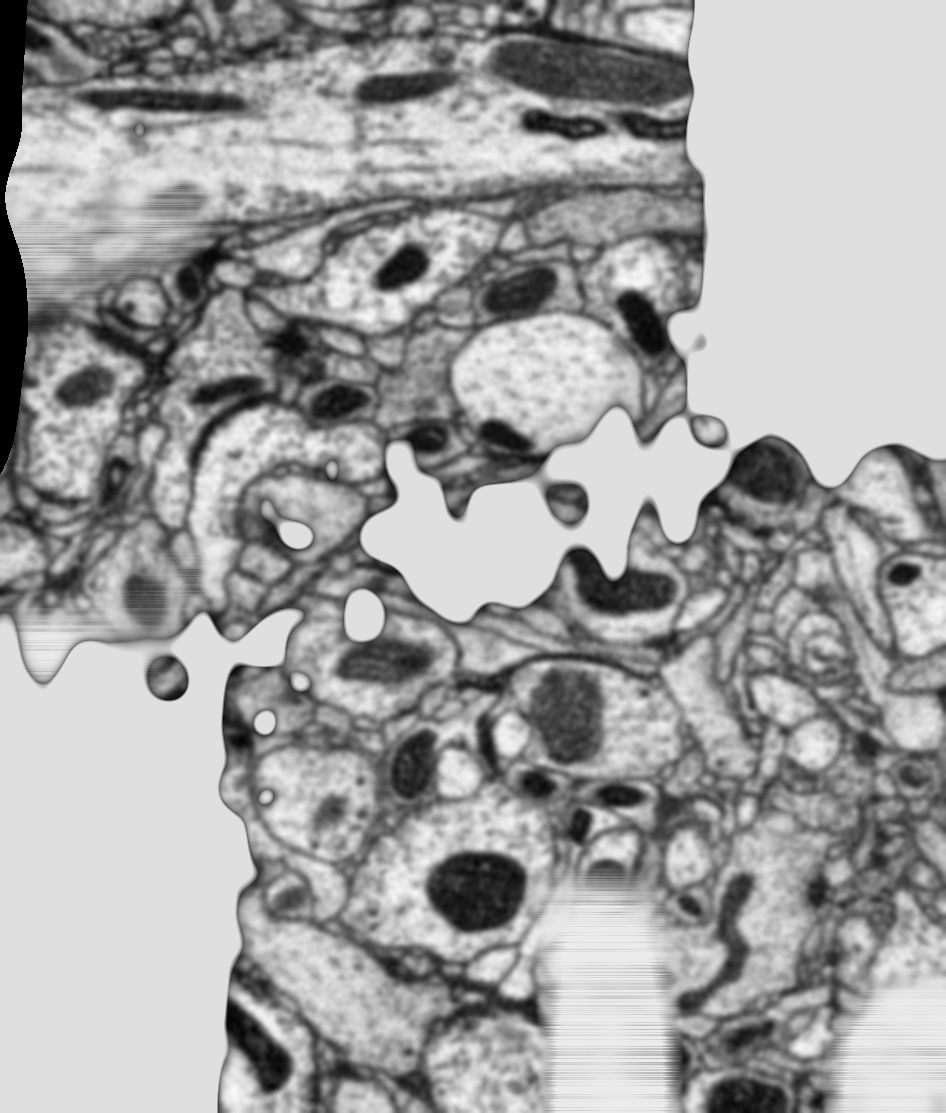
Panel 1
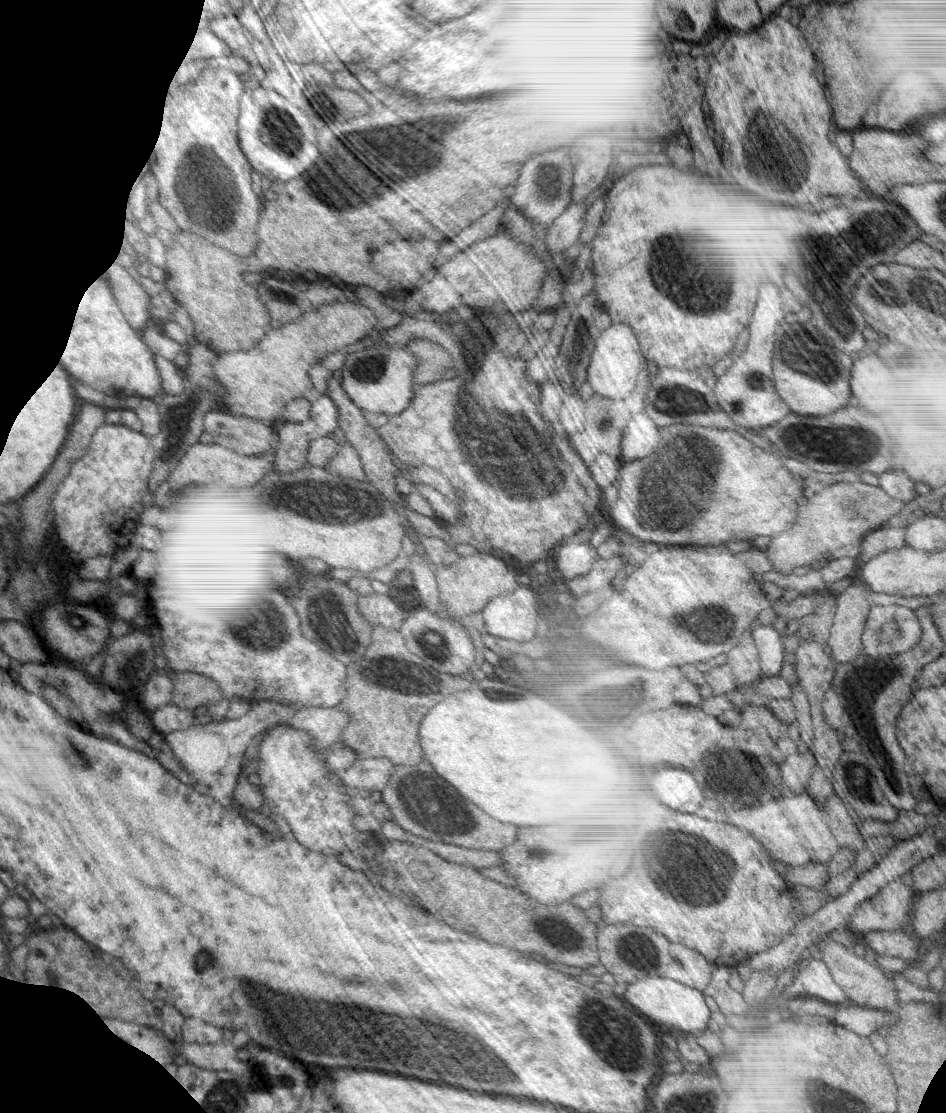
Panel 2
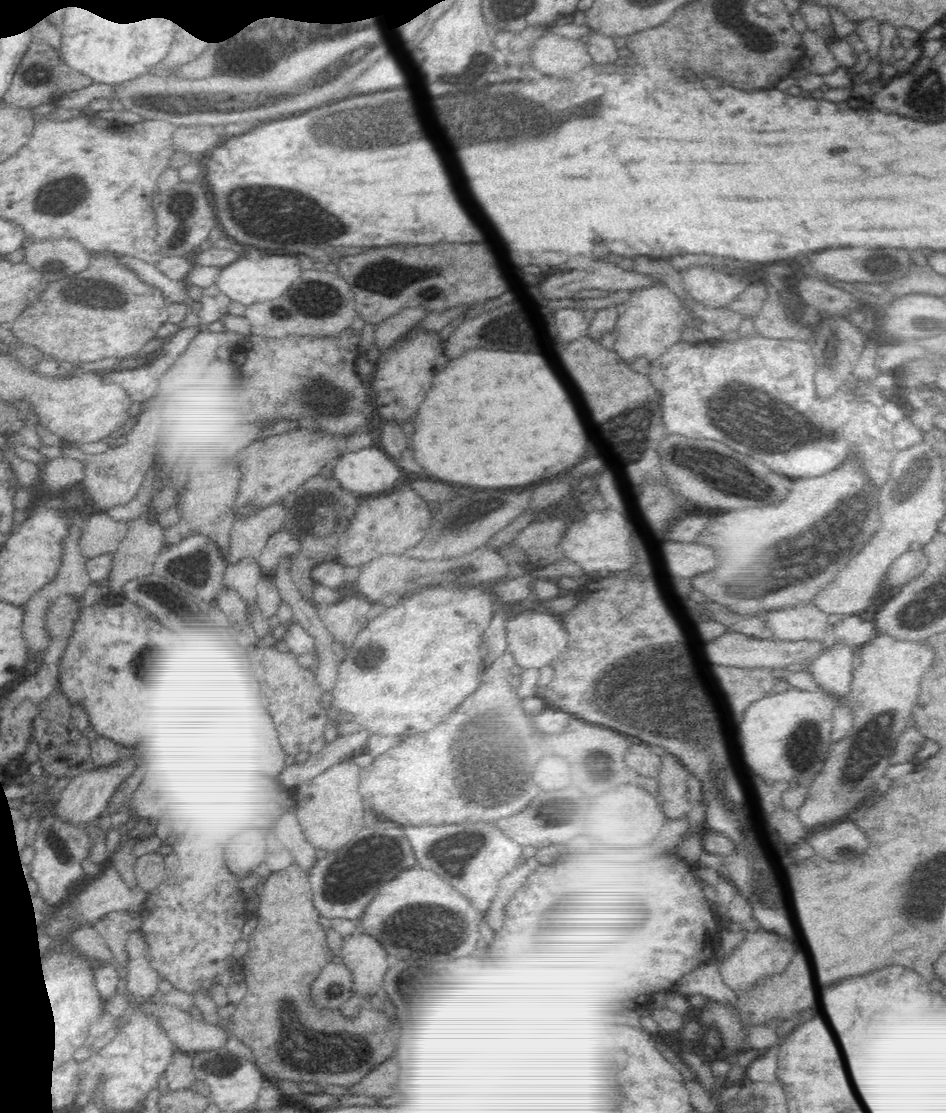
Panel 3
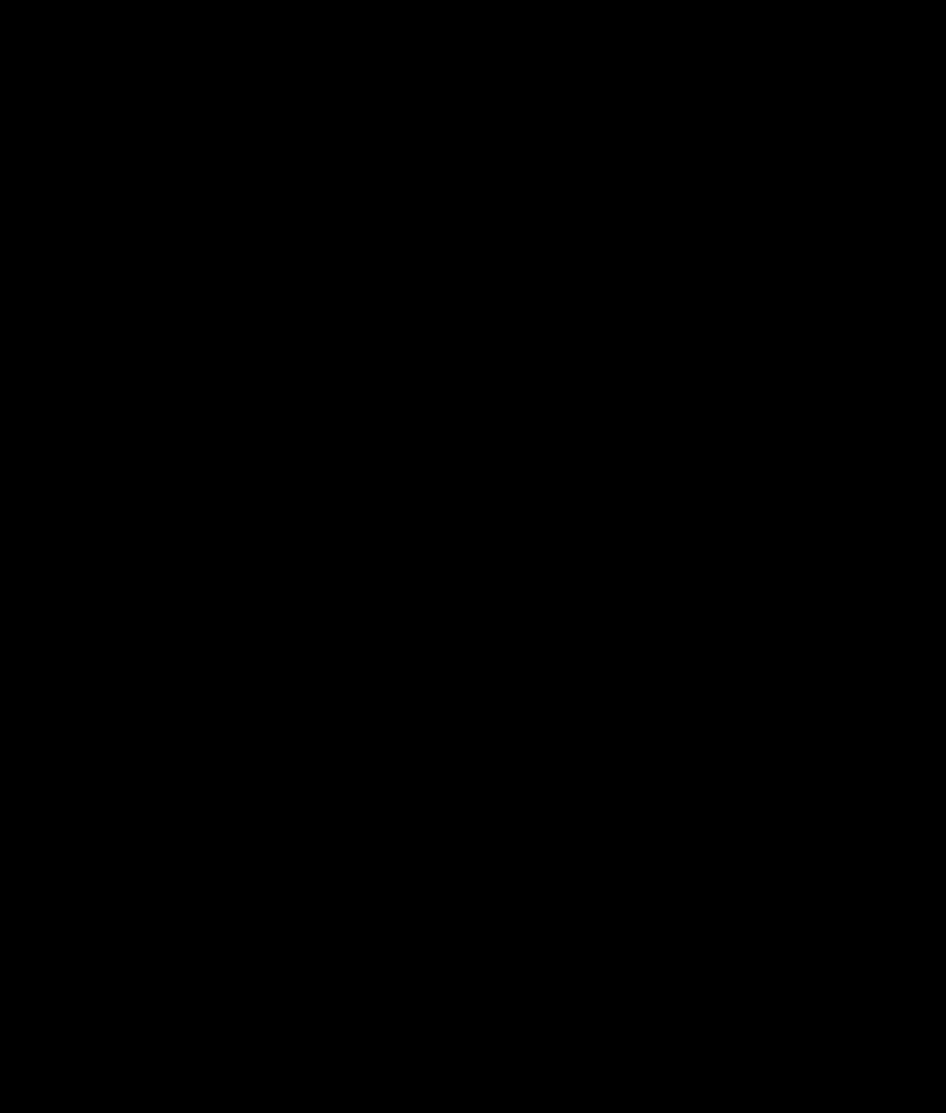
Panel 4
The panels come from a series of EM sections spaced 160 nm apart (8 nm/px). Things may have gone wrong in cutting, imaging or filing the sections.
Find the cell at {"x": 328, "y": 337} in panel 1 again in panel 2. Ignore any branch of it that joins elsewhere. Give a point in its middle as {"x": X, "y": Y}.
{"x": 214, "y": 752}

